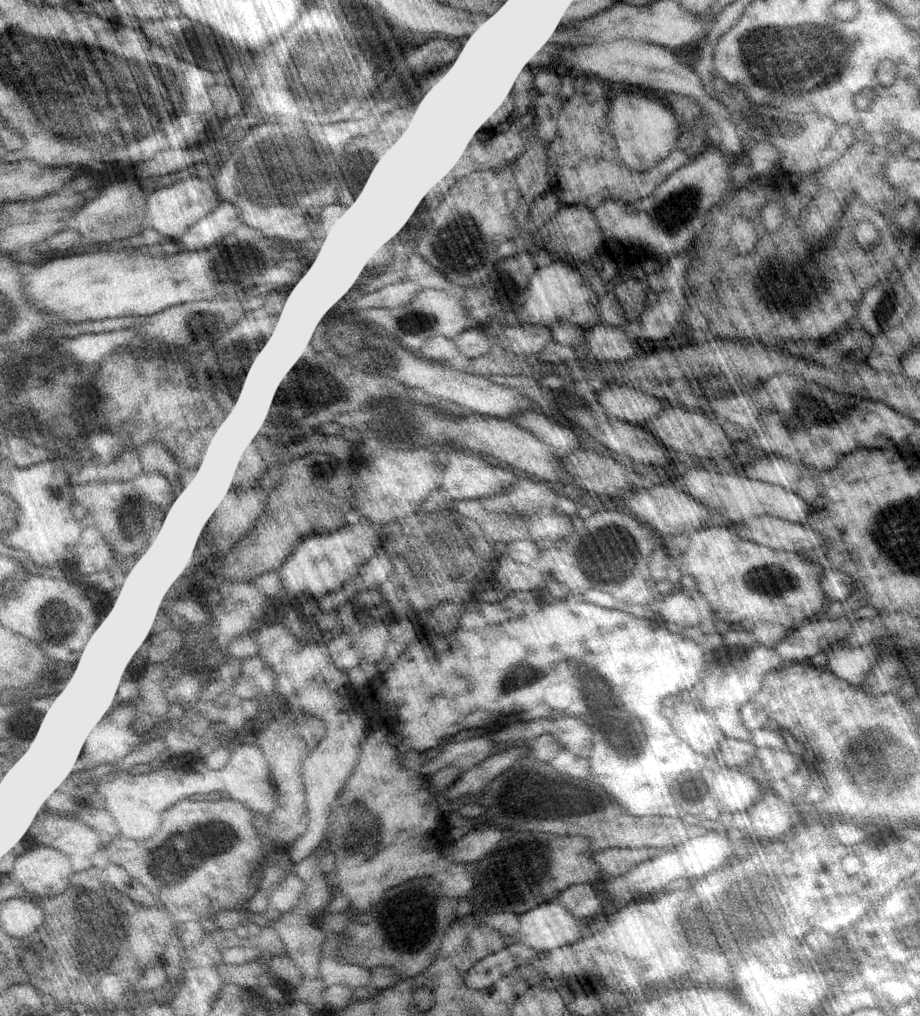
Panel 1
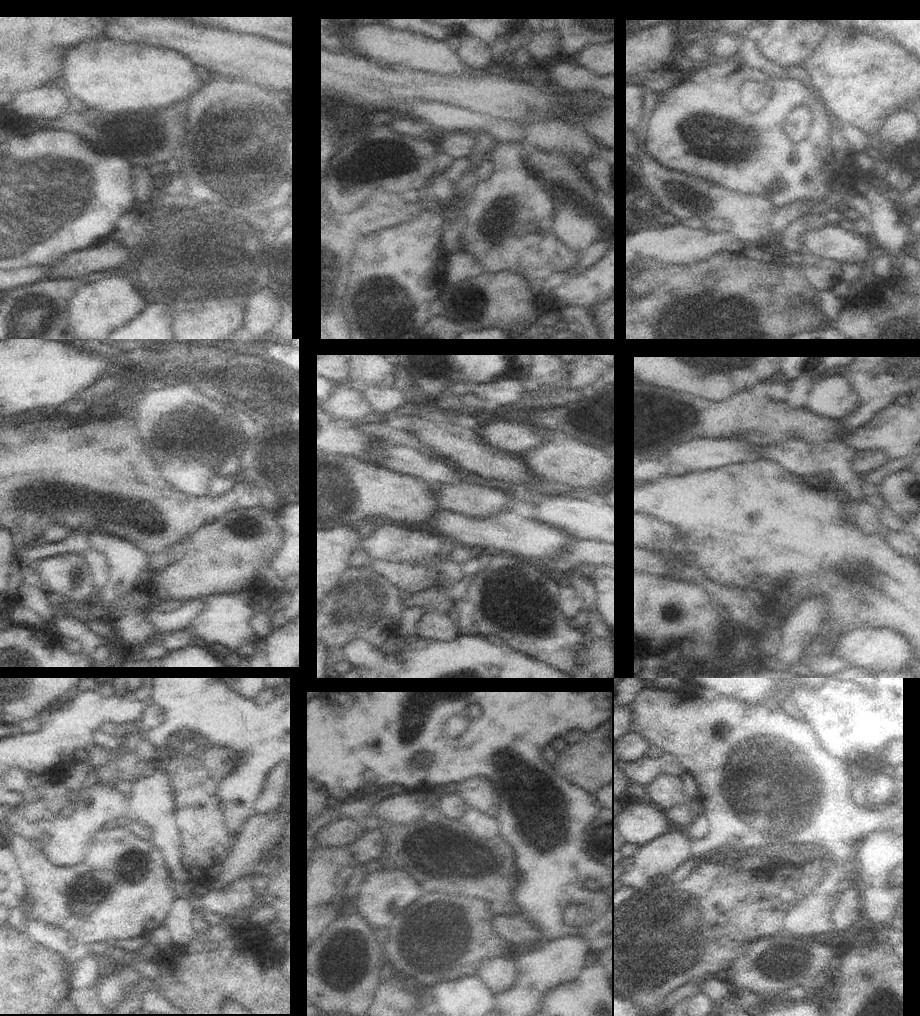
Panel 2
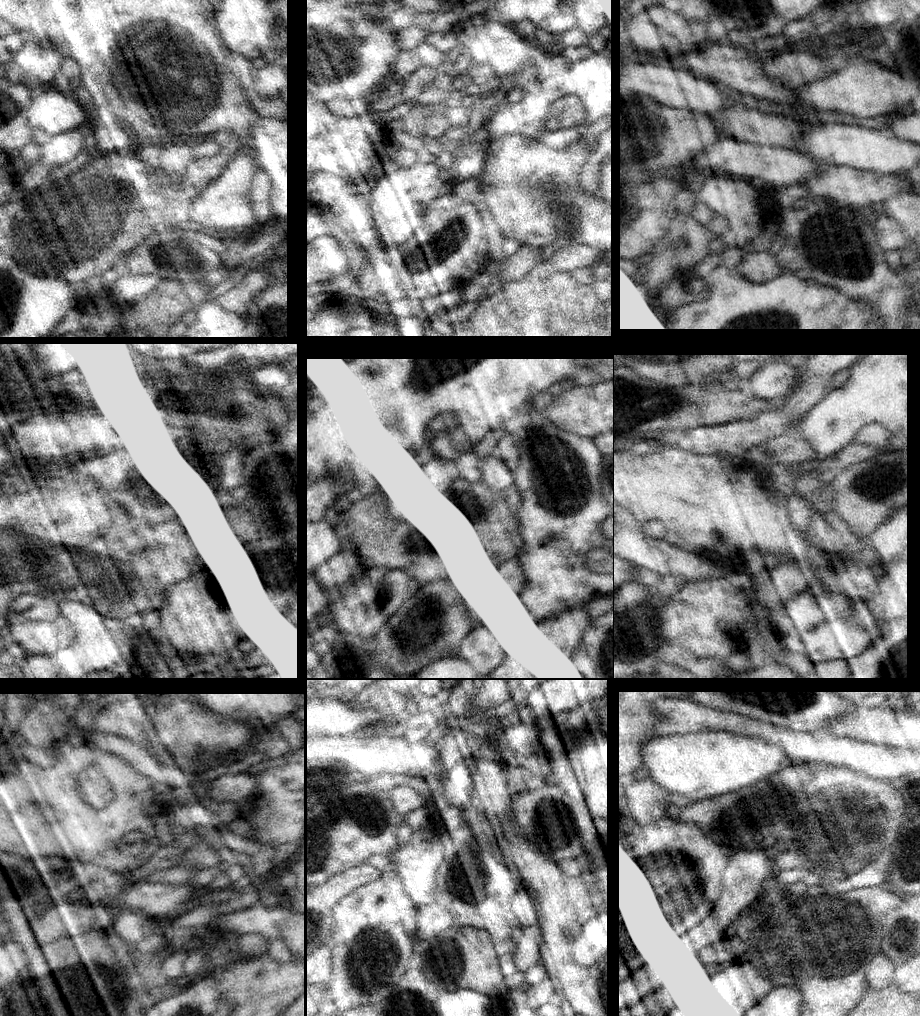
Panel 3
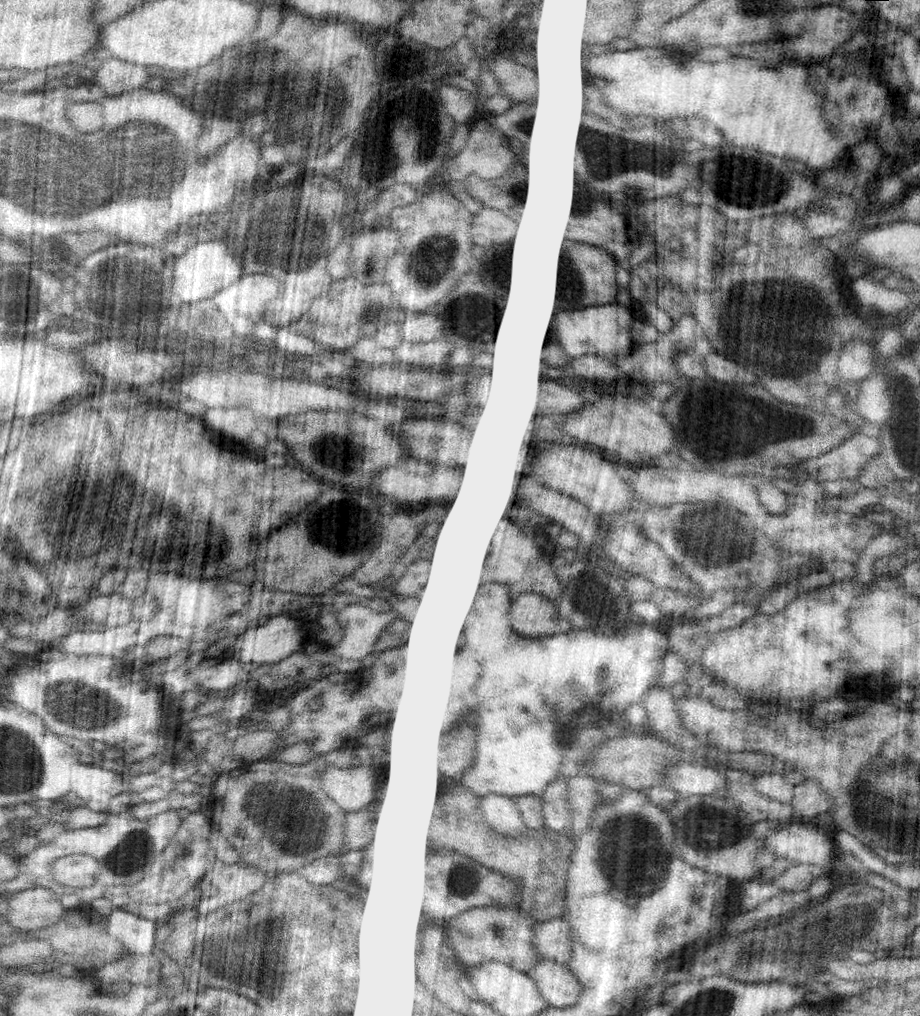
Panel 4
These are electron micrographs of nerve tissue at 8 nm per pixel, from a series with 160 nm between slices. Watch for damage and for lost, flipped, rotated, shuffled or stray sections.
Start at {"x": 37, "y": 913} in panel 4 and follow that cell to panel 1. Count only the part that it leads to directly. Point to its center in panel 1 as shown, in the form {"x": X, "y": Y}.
{"x": 42, "y": 871}

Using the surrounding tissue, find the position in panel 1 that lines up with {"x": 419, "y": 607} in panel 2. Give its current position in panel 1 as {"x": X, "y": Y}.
{"x": 508, "y": 553}

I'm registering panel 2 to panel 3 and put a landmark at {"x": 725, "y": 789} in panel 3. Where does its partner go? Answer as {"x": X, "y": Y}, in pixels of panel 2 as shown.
{"x": 127, "y": 96}

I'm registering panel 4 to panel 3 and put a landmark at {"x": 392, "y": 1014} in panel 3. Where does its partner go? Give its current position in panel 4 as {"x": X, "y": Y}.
{"x": 452, "y": 322}

